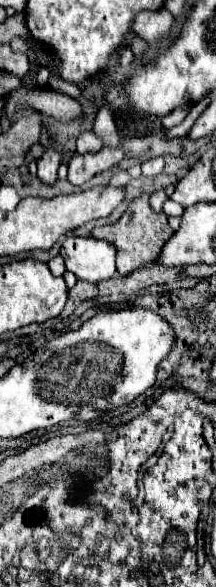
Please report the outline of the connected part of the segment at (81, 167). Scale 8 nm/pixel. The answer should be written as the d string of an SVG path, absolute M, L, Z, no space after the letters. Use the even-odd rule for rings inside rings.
M103 147L97 153L85 153L85 155L73 153L73 157L69 161L69 177L67 179L73 185L83 185L93 175L115 167L119 161L121 161L121 149Z

